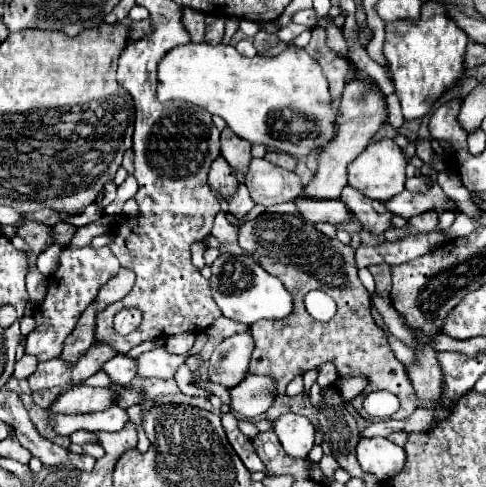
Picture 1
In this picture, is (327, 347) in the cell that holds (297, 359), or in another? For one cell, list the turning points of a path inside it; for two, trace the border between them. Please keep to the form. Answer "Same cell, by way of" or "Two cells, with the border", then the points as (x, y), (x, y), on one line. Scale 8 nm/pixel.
Same cell, by way of (311, 354)

